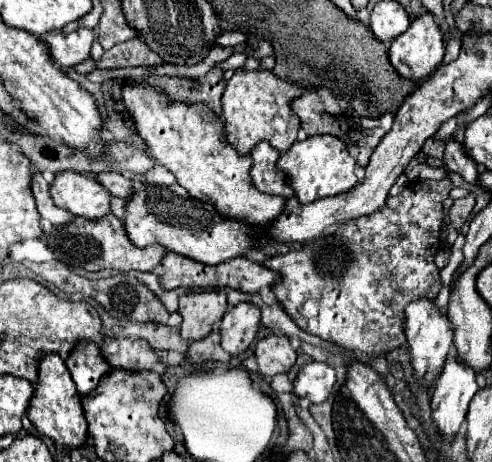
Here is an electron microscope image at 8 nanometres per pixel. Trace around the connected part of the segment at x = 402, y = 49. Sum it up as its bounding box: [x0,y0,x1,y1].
[388,12,444,82]

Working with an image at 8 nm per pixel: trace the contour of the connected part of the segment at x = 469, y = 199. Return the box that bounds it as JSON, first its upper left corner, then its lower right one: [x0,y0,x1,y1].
[450,194,476,230]

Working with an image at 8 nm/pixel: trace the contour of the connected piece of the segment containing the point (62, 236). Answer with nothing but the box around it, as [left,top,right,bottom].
[46,214,166,272]

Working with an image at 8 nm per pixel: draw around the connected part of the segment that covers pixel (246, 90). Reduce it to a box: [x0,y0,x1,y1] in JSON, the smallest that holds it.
[222,68,306,154]

